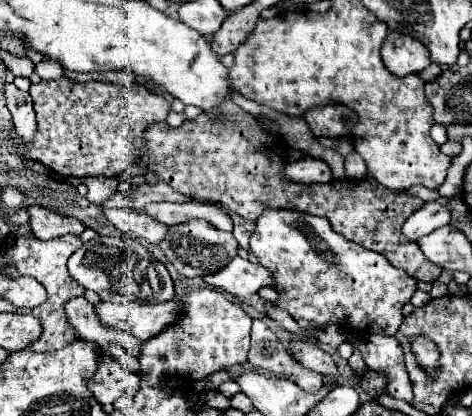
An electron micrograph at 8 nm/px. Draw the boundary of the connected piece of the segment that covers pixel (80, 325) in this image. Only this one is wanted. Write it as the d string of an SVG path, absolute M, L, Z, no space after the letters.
M84 297L70 299L66 303L66 315L70 319L70 325L82 339L94 341L100 347L110 347L112 343L118 343L130 357L138 357L142 343L130 337L130 333L122 333L122 329L102 325L98 321L98 315L94 313L94 305L88 303Z

